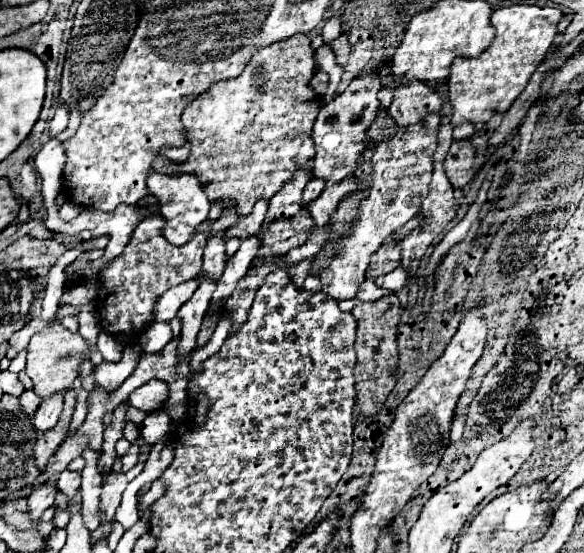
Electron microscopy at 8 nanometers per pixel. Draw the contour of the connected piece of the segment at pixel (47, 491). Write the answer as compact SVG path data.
M49 482L33 488L33 492L29 494L27 500L29 500L29 514L35 522L39 522L41 512L53 504L55 494L57 494L57 488L55 488L55 484L49 484Z

